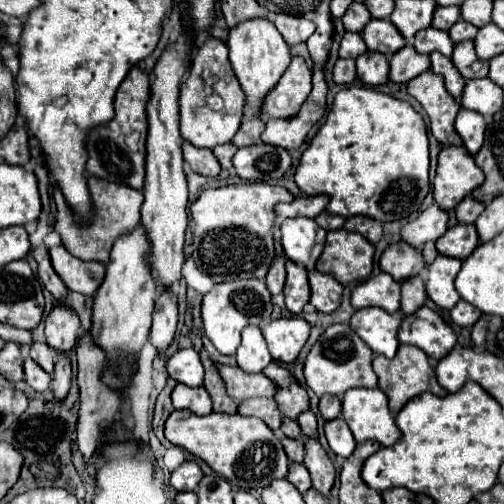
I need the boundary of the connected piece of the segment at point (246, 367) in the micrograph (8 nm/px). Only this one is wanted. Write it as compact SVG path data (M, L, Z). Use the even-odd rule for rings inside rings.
M257 325L245 327L245 331L241 335L241 345L239 345L235 357L237 357L237 365L245 373L261 373L273 361L267 351L261 329Z

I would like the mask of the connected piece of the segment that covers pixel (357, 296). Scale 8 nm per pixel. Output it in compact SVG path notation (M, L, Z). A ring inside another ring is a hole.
M379 273L377 277L359 283L351 293L353 309L381 307L387 313L395 313L399 309L399 301L401 301L401 287L387 273Z

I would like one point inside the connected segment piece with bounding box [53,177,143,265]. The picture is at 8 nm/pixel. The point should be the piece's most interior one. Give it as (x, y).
(116, 207)

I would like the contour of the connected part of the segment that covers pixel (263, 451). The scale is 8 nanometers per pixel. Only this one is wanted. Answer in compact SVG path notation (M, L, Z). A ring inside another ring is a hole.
M173 411L165 421L165 437L173 445L203 459L213 471L243 491L259 493L271 481L287 477L289 459L283 445L279 437L257 417L243 417L239 413L209 413L205 417L197 417L191 411Z

